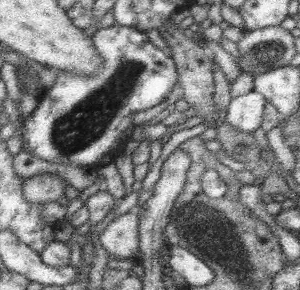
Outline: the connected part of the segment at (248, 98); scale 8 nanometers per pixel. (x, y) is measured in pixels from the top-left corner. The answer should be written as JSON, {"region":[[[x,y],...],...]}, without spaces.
{"region":[[[254,90],[234,97],[227,107],[225,121],[244,133],[253,134],[262,123],[266,105],[266,97]]]}

